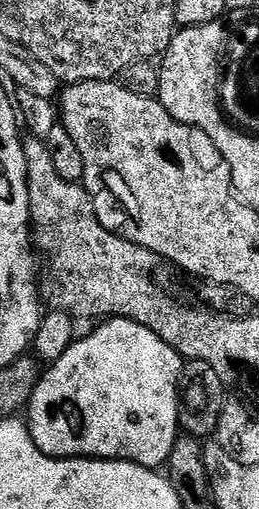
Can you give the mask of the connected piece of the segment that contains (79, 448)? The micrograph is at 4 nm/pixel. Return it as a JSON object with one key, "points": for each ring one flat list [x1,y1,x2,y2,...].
{"points":[[111,317,95,325,98,326,87,337,79,336,41,374,41,380,35,387,34,394,31,395,28,404,28,412,30,411,30,417,28,416,30,438,34,440,38,450,49,457,89,457,91,459,105,459,108,461,131,461,137,465,143,465,145,469,157,470,159,467,167,464,174,444,180,438,178,390,184,376,184,359,175,349,168,347,168,343,164,343,164,339,160,339,160,335,148,331,148,327,144,327,135,321,130,321,127,317]]}

